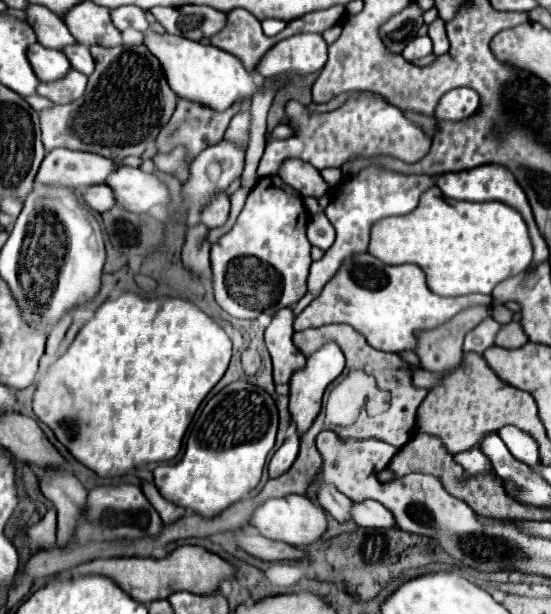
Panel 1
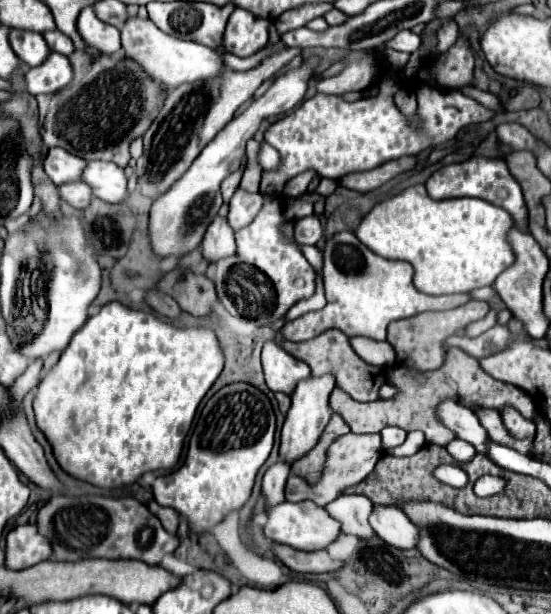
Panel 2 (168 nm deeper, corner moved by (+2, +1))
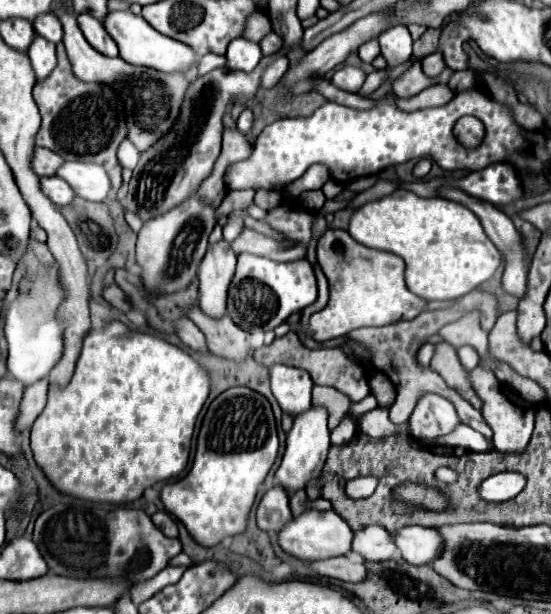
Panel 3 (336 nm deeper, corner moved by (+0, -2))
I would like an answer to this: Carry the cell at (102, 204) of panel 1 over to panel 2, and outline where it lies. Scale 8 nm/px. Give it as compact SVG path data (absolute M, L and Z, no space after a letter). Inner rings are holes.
M82 180L62 184L62 186L60 186L60 194L62 194L62 198L64 198L70 206L74 206L74 208L78 208L78 210L84 210L86 206L90 206L90 202L92 202L92 198L94 198L90 186L86 186L86 182L82 182Z

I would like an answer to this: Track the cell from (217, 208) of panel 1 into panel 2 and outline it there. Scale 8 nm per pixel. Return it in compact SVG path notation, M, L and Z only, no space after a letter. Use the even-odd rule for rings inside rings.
M216 216L204 234L202 254L210 258L210 262L216 262L220 258L232 256L234 250L236 250L236 244L234 244L234 232L230 230L230 224L226 222L226 218Z

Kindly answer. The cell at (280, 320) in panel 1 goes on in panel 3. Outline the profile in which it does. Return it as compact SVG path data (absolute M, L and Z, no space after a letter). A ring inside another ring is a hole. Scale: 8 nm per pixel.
M274 365L270 369L270 383L272 393L284 413L296 417L310 409L312 379L304 369Z

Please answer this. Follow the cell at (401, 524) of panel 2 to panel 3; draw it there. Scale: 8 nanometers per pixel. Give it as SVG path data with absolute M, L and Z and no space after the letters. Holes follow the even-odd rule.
M404 527L396 535L392 535L394 543L400 549L400 555L410 565L432 565L432 561L440 555L442 541L438 529L428 527Z

